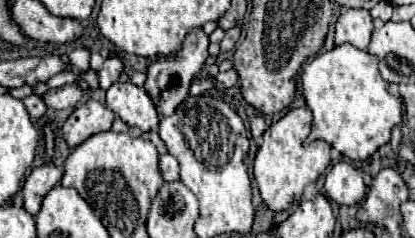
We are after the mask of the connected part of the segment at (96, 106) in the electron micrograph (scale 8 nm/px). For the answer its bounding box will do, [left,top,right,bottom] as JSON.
[64,99,114,149]

